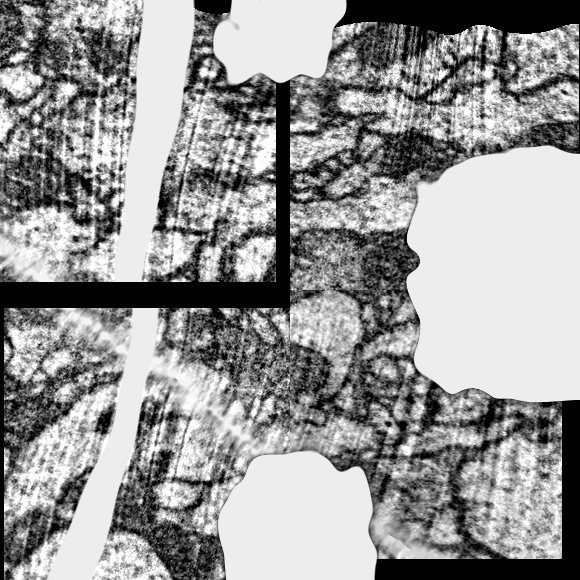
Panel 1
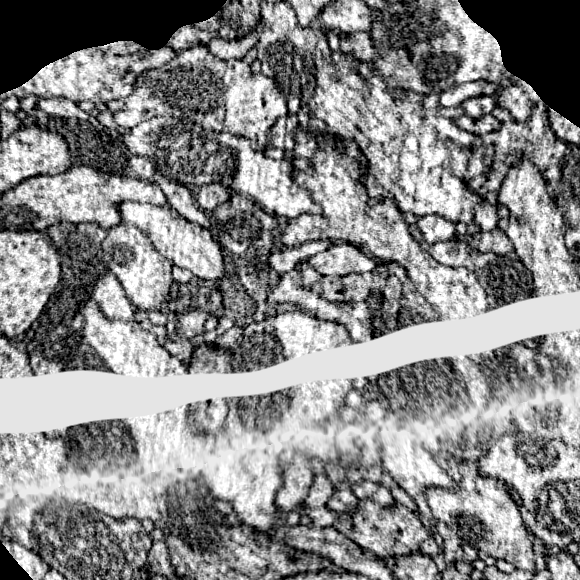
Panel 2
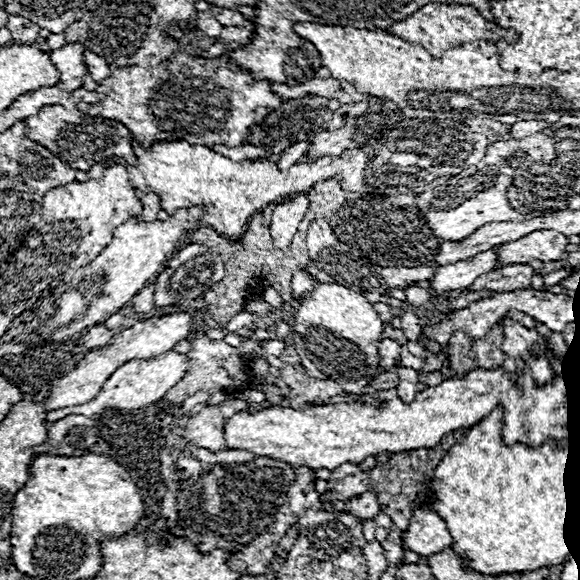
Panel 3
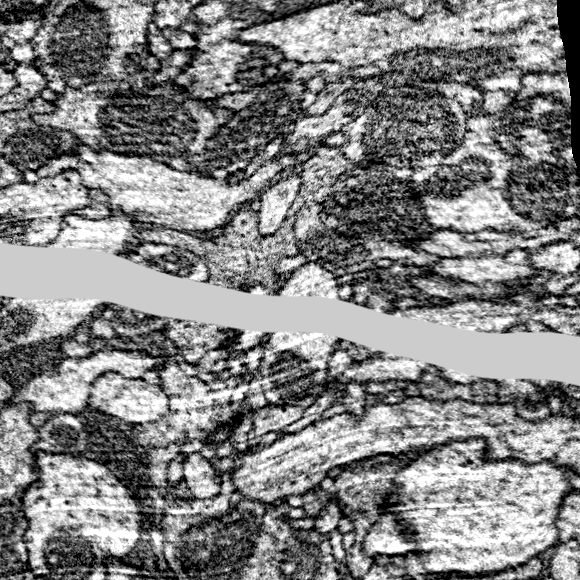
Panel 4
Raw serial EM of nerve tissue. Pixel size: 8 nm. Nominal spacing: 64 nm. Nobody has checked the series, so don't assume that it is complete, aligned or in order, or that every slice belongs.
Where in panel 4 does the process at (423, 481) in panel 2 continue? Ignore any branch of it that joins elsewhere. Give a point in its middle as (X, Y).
(501, 268)

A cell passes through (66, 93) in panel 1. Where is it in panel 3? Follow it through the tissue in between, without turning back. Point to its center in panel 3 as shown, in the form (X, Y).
(98, 69)

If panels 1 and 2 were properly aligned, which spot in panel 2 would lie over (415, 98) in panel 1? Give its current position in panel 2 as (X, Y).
(571, 257)

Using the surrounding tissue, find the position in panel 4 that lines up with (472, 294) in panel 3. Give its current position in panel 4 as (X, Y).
(478, 296)

